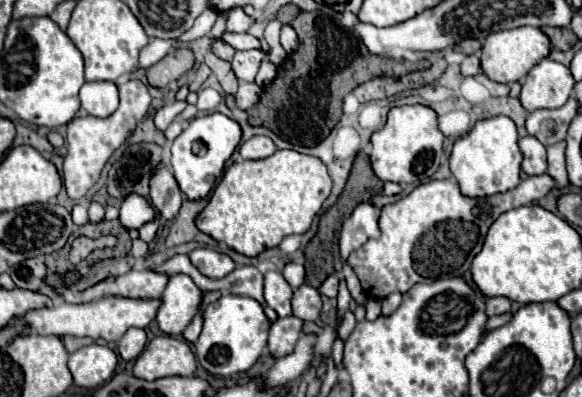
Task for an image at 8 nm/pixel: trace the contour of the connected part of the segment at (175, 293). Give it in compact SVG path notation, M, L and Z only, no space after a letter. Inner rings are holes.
M175 274L167 282L161 296L161 306L157 312L159 328L165 334L181 336L185 326L195 316L201 304L201 290L187 274Z

